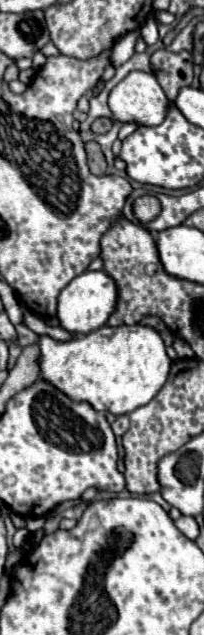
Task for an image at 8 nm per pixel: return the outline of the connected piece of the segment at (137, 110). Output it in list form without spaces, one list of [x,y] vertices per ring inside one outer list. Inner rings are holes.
[[[132,71],[112,89],[108,105],[120,123],[160,125],[170,101],[152,73]]]

